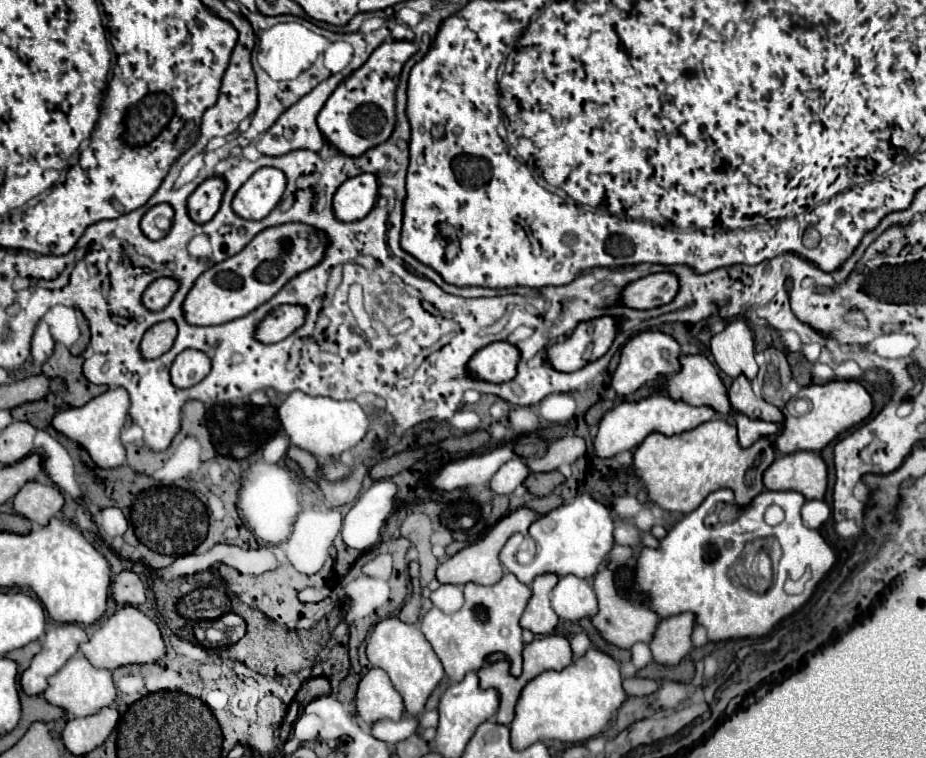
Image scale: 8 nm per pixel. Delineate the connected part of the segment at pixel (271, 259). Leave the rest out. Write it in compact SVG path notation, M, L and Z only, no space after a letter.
M291 222L265 228L239 254L211 266L197 278L183 304L187 322L195 326L211 326L247 316L271 300L293 276L317 266L323 260L327 246L327 234L309 224Z

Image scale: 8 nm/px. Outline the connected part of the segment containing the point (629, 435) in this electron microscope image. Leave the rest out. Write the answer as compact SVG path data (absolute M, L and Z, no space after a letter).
M653 394L639 402L623 402L609 410L599 422L599 434L595 436L595 452L599 458L613 458L625 450L635 450L649 434L661 432L665 436L681 434L697 428L703 422L713 420L715 410L709 406L691 406L683 400L673 400L669 394Z

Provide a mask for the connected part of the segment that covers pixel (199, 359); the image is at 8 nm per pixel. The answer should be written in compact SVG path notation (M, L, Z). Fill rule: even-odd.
M183 350L171 366L171 382L177 388L191 388L211 370L211 360L201 350Z

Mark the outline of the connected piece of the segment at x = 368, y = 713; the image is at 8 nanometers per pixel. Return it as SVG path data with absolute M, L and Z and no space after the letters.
M371 668L357 690L355 698L357 718L375 724L377 720L401 720L403 716L403 698L393 688L389 676L381 668Z

